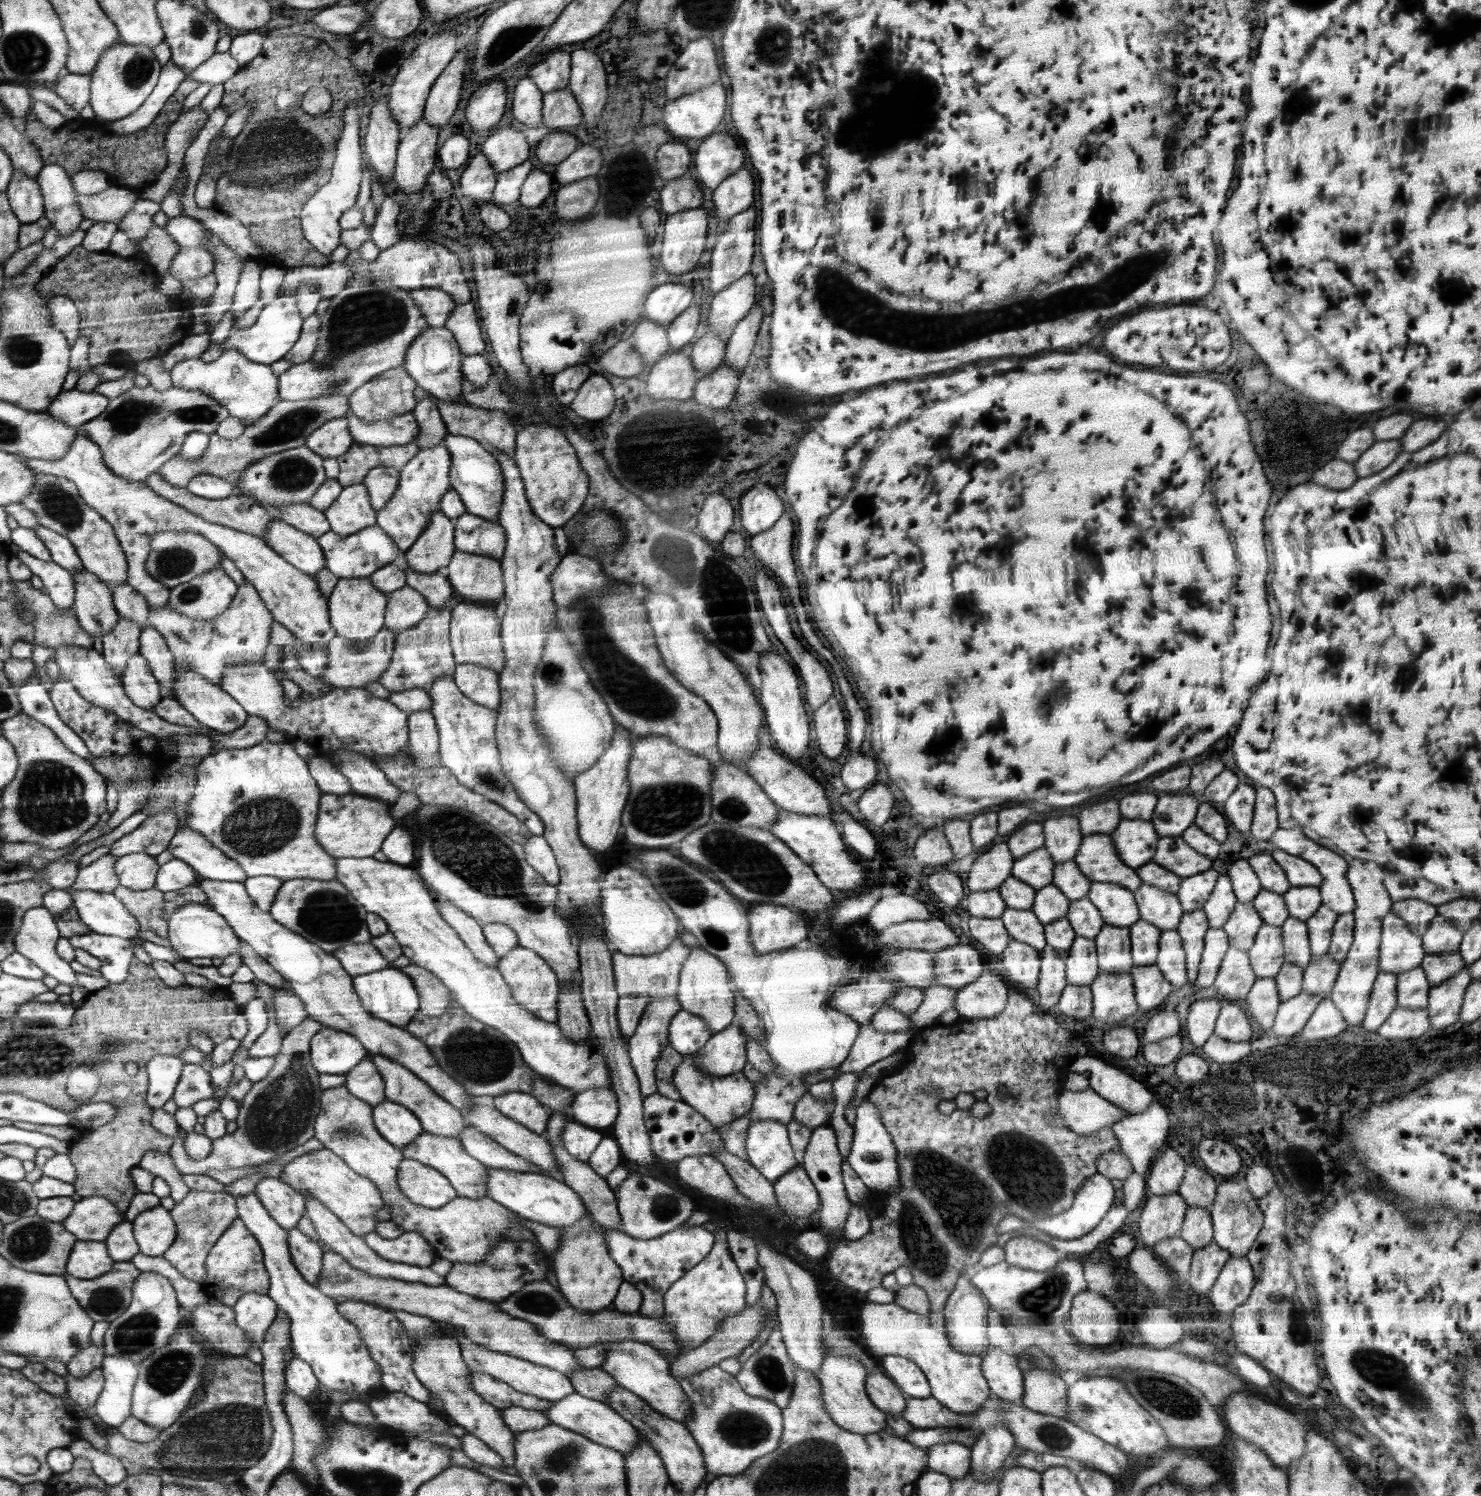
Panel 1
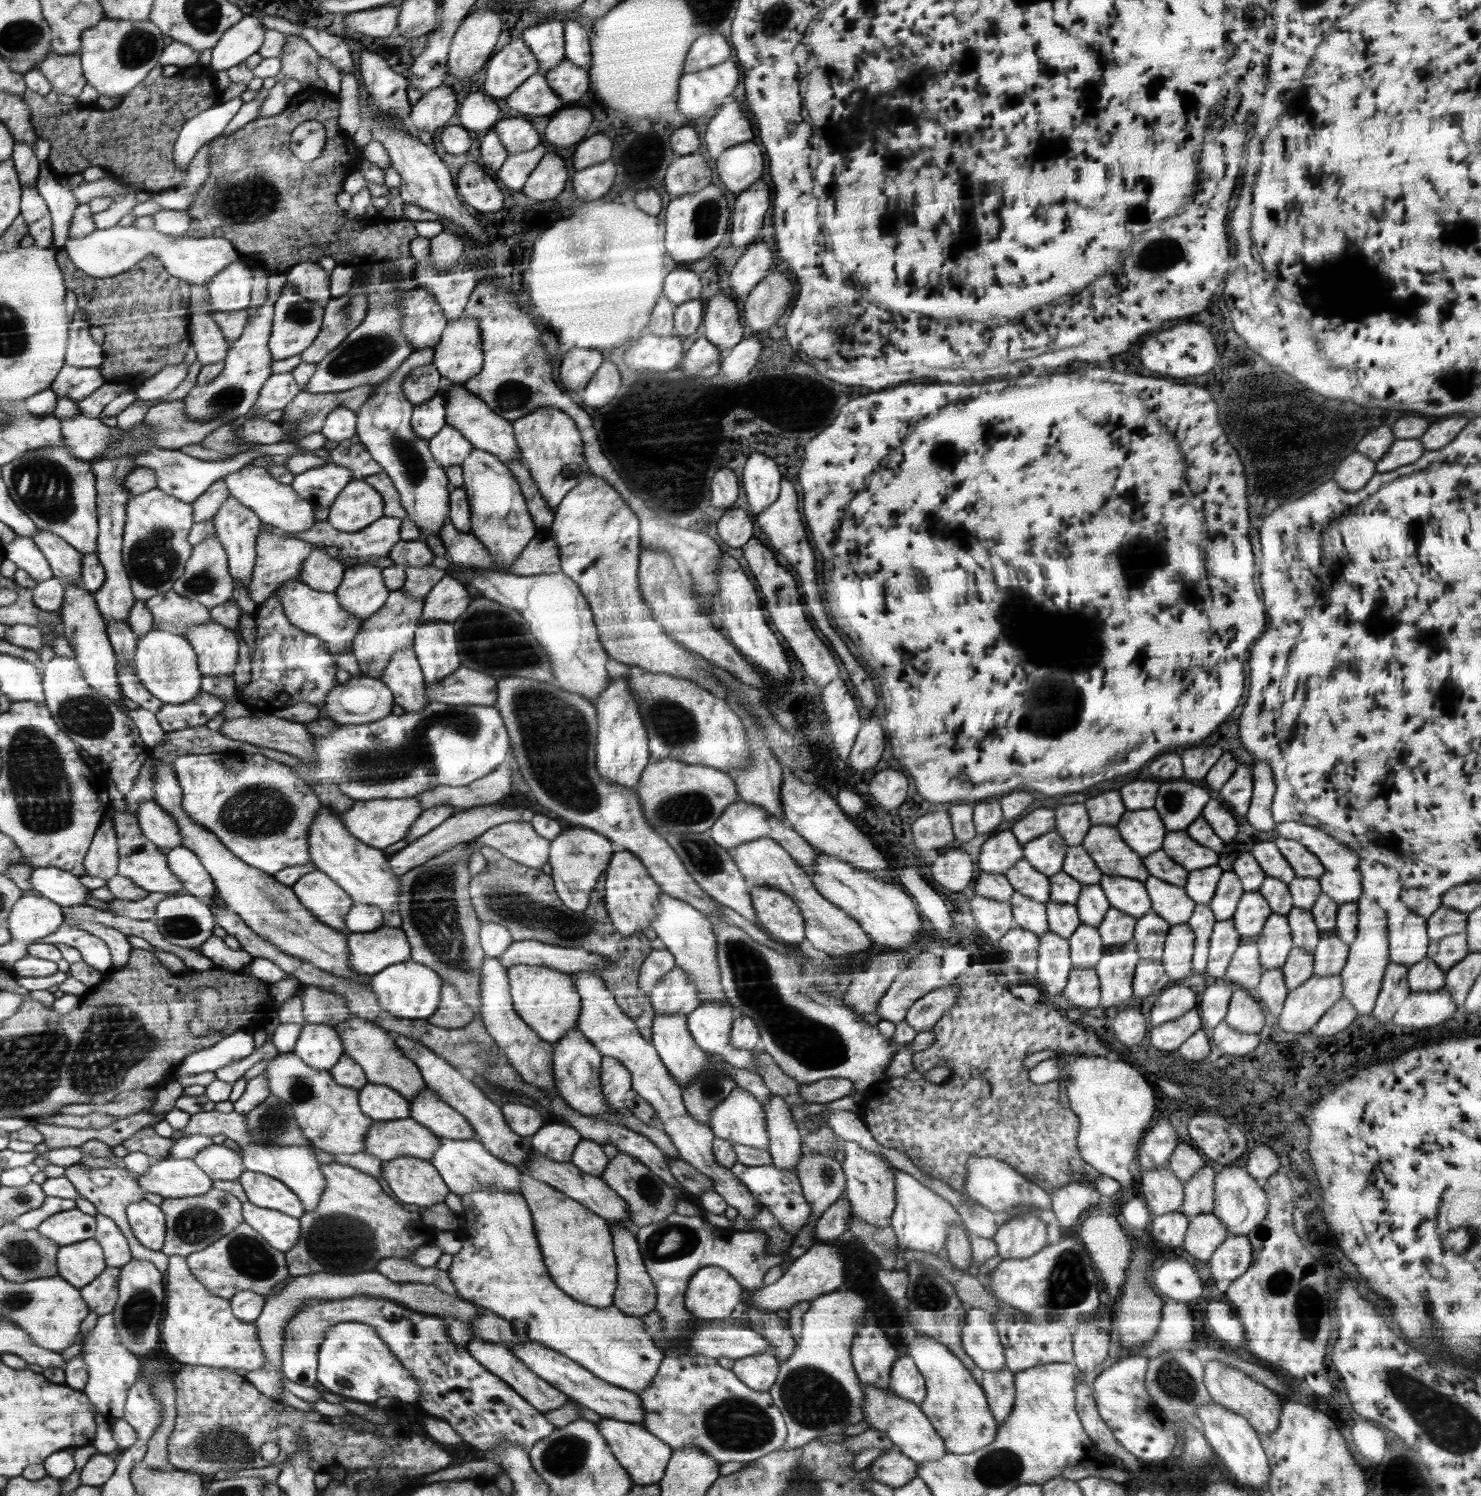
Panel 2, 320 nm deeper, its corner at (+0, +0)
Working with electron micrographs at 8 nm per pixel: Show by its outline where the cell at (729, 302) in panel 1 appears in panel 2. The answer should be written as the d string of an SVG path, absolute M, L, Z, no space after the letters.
M766 244L748 245L730 274L732 290L746 296L771 271L772 251Z

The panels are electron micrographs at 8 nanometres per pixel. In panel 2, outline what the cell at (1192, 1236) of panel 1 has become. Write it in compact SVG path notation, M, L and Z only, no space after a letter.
M1205 1164L1186 1184L1183 1184L1183 1204L1180 1211L1189 1220L1213 1212L1216 1175L1212 1167Z

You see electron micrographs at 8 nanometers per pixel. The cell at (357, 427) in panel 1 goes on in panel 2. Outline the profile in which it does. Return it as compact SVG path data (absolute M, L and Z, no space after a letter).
M441 390L434 397L430 397L422 404L415 405L411 416L411 425L416 436L430 440L446 427L447 398L442 396Z

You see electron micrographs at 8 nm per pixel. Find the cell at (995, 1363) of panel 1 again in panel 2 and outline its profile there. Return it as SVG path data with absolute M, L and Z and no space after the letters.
M972 1307L963 1328L963 1348L983 1371L1002 1371L1006 1355L994 1318L988 1311Z

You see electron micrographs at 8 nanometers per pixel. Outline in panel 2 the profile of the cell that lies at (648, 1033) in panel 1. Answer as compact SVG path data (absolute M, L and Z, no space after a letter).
M680 967L664 975L649 996L651 1008L661 1015L688 1015L703 1002L699 999L699 990Z

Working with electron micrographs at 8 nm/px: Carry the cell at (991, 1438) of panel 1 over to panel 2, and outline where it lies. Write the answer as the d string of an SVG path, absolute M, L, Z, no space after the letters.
M1007 1366L1002 1371L983 1371L980 1377L987 1403L998 1425L1011 1414L1015 1406L1015 1373Z

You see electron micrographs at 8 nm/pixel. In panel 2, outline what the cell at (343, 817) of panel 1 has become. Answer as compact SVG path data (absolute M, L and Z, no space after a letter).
M416 797L407 799L372 799L356 800L355 805L346 812L337 812L351 831L352 836L363 841L373 848L386 849L386 847L406 839L407 834L416 820L423 814L425 808Z

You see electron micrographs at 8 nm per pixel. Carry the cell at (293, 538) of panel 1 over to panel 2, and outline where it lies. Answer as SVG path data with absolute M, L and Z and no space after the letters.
M313 549L301 566L300 580L320 592L334 593L343 582L346 569L347 567L340 560L332 558L331 554Z

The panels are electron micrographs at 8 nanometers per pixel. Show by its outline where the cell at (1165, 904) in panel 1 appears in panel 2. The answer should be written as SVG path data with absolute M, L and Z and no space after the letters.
M1148 875L1148 878L1143 881L1143 883L1145 884L1151 900L1151 910L1158 916L1161 916L1166 922L1169 922L1171 925L1179 925L1186 923L1191 917L1195 902L1186 894L1184 887L1170 884L1165 880L1157 879L1152 875Z

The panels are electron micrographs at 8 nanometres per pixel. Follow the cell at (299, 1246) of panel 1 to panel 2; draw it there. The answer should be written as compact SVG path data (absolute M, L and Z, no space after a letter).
M243 1203L243 1223L252 1226L275 1250L286 1254L300 1241L303 1222L287 1213Z

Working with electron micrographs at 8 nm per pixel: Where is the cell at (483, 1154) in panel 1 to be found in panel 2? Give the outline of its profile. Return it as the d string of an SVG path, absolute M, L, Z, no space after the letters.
M426 1088L411 1103L410 1118L427 1125L442 1138L468 1140L476 1138L475 1129L467 1117Z

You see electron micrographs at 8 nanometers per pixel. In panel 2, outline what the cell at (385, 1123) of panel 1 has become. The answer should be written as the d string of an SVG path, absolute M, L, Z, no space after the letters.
M369 1082L359 1092L362 1111L374 1121L390 1122L411 1116L410 1101L388 1085Z

